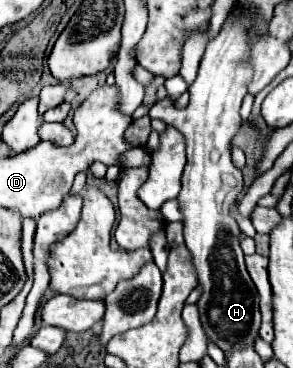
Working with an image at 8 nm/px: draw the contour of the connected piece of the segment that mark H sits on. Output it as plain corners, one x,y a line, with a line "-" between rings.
227,18
221,32
203,54
197,80
189,86
191,100
187,108
177,110
175,106
165,106
165,100
159,100
149,110
151,118
167,122
185,136
189,160
177,202
183,214
185,246
191,252
191,264
201,286
201,298
197,302
199,318
207,338
223,352
253,346
261,328
259,292
245,270
243,250
239,246
241,230
231,216
231,206
237,204
243,192
243,174
231,162
231,140
241,128
239,108
247,94
247,82
253,76
247,64
249,28
251,18

